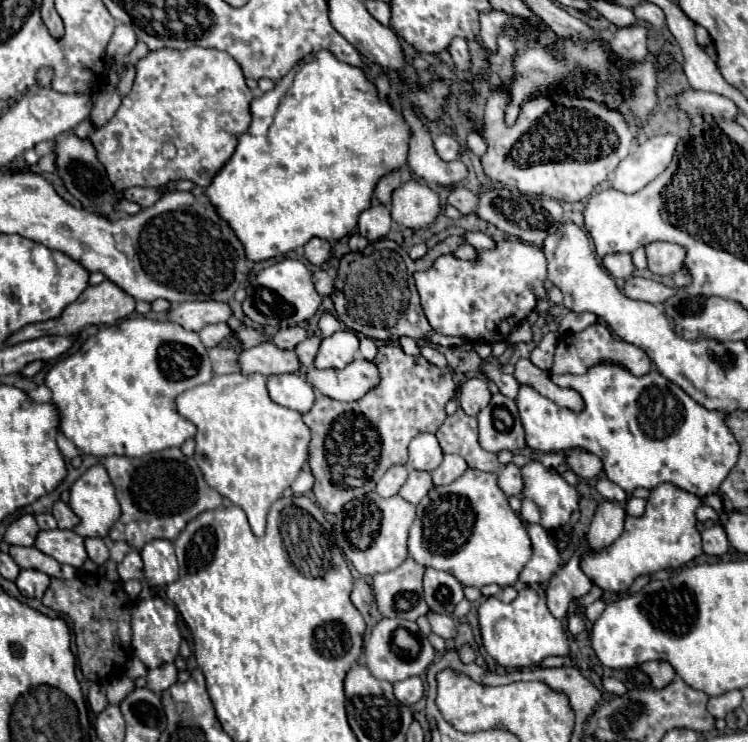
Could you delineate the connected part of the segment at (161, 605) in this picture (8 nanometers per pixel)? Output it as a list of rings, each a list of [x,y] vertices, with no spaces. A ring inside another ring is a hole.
[[[153,596],[149,600],[139,600],[133,608],[133,618],[131,618],[131,628],[133,628],[133,650],[135,656],[147,666],[147,668],[157,668],[165,662],[173,662],[179,654],[179,644],[181,644],[181,628],[179,628],[179,614],[173,604],[165,602],[159,596]]]

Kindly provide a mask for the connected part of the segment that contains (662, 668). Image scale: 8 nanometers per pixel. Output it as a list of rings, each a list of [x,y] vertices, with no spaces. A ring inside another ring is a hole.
[[[645,662],[641,664],[641,670],[649,676],[651,688],[665,688],[675,678],[675,670],[669,666],[669,662]]]

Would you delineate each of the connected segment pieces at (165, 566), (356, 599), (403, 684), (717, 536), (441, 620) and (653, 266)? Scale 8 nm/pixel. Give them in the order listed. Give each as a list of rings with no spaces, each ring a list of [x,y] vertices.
[[[151,540],[143,550],[143,572],[151,588],[167,586],[179,578],[179,566],[175,560],[173,544],[169,540]]]
[[[363,578],[355,580],[353,592],[351,592],[351,602],[355,604],[355,608],[357,608],[365,618],[369,616],[369,608],[371,608],[371,604],[373,604],[373,590],[371,590],[371,586],[369,586]]]
[[[411,676],[407,680],[395,682],[395,698],[407,706],[413,706],[423,698],[423,680],[419,676]]]
[[[713,524],[711,528],[705,528],[705,530],[701,532],[701,538],[703,538],[703,552],[705,552],[705,554],[721,556],[721,554],[725,554],[727,548],[729,548],[727,534],[725,534],[723,526],[719,526],[719,524]]]
[[[429,612],[429,614],[427,614],[427,620],[429,620],[429,624],[431,624],[431,630],[433,630],[437,636],[441,636],[441,638],[445,638],[445,640],[451,640],[451,638],[457,636],[457,626],[455,626],[455,620],[453,620],[451,616],[447,616],[447,614],[437,614],[437,612]]]
[[[651,242],[645,246],[647,250],[647,260],[649,260],[649,270],[653,274],[675,274],[677,270],[683,268],[685,260],[685,248],[671,244],[671,242]]]

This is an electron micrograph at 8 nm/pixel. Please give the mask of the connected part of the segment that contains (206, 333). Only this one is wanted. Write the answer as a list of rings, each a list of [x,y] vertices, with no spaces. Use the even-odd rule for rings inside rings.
[[[221,322],[221,324],[209,324],[209,326],[205,326],[201,332],[199,332],[199,336],[201,336],[201,342],[205,344],[205,348],[213,348],[213,346],[217,346],[217,342],[221,342],[225,336],[229,336],[231,334],[231,328],[229,328],[229,324],[225,324],[225,322]]]

